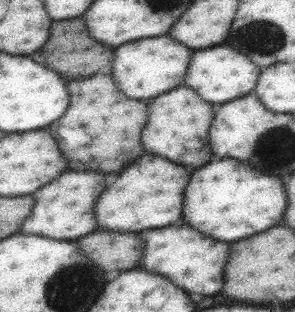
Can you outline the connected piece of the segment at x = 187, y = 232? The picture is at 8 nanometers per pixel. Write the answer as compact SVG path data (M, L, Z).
M164 227L150 229L142 233L144 241L144 257L142 267L150 273L160 273L170 279L174 285L182 287L188 293L216 295L224 283L224 263L228 259L228 243L220 243L216 239L208 239L198 231L182 227Z

